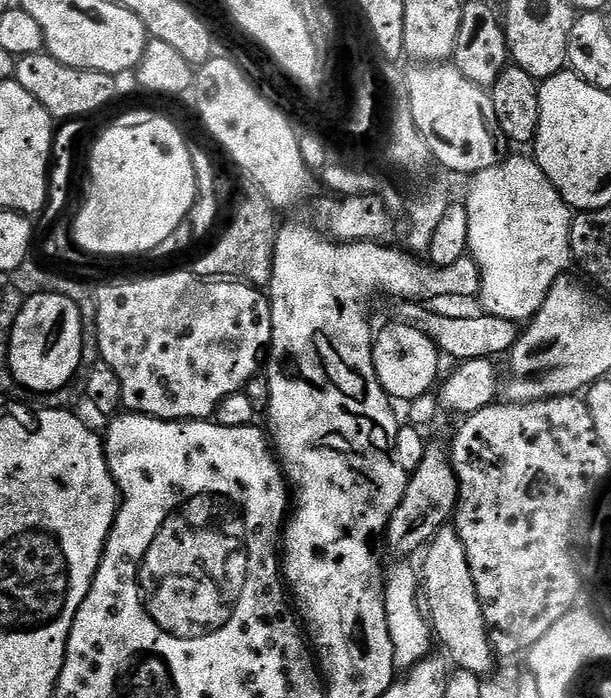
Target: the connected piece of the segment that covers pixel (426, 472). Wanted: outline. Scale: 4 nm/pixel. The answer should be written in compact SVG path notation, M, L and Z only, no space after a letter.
M429 447L422 458L422 466L411 473L408 489L388 523L386 541L396 552L412 552L416 547L427 545L438 529L445 527L453 519L456 511L456 498L460 495L460 486L452 473L450 456L440 448Z

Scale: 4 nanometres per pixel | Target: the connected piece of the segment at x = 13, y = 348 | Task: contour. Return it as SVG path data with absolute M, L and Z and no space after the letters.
M44 292L40 296L30 296L25 299L12 327L12 334L8 338L8 368L21 389L29 388L33 394L39 394L68 387L77 379L76 371L81 371L80 359L83 353L82 318L78 306L74 306L70 298L62 294Z

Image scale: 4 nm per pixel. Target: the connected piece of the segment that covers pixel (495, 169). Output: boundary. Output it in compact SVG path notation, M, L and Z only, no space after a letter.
M531 155L511 156L469 179L466 197L469 214L467 251L480 268L478 301L483 311L498 318L528 322L542 306L555 280L565 275L569 271L568 264L570 268L573 263L570 246L573 213Z

